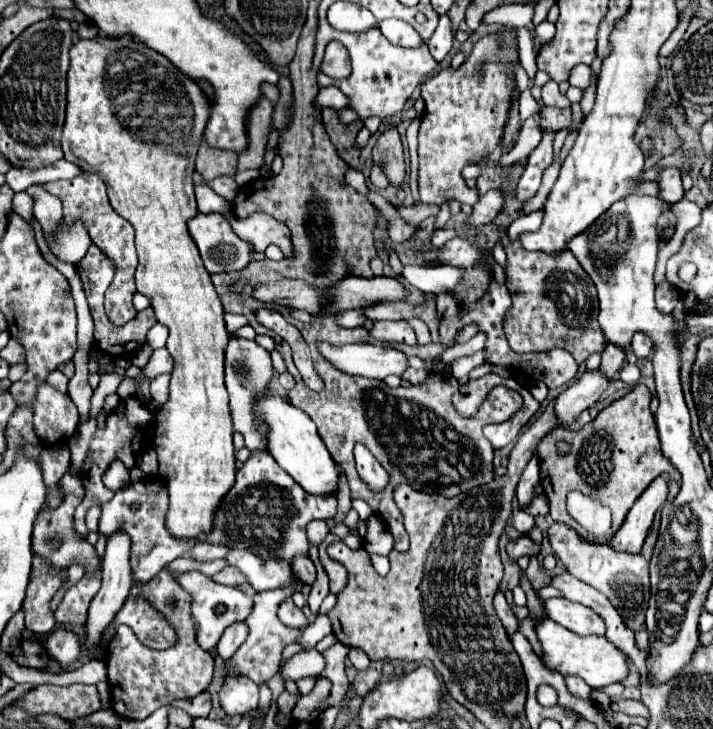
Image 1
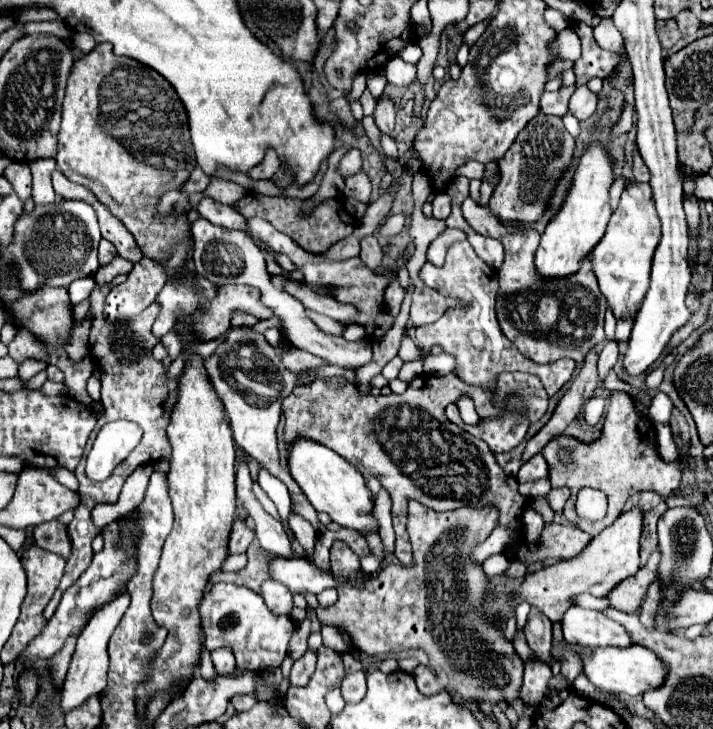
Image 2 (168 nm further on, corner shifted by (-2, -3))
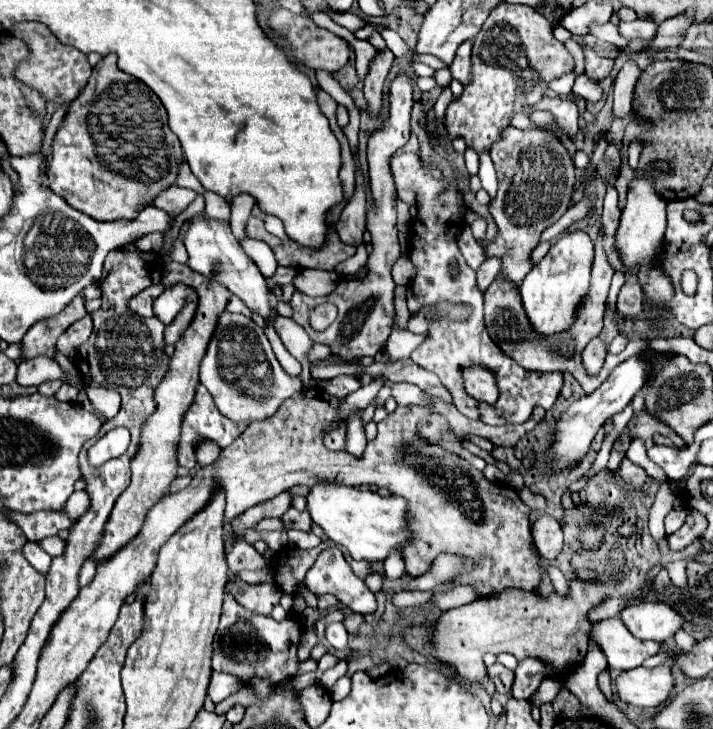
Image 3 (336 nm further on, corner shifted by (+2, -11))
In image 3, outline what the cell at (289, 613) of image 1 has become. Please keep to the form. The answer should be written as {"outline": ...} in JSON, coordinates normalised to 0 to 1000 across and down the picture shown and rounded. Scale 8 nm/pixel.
{"outline":[[[325,790],[320,812],[337,829],[342,829],[342,834],[370,845],[376,845],[384,837],[384,831],[393,826],[393,818],[396,818],[387,801],[345,801],[331,790]]]}

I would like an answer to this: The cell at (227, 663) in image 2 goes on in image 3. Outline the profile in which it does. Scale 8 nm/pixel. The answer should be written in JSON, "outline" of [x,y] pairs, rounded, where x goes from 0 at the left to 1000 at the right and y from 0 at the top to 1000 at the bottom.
{"outline":[[[297,922],[295,930],[295,941],[292,941],[292,955],[297,957],[297,963],[311,963],[314,957],[320,957],[323,952],[334,949],[339,944],[339,936],[325,927],[325,925],[314,925],[314,922]]]}

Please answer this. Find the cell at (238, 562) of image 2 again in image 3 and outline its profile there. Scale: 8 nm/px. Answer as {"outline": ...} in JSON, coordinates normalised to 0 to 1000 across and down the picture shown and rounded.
{"outline":[[[339,741],[331,743],[317,757],[317,768],[320,768],[320,779],[323,779],[325,787],[334,787],[339,782],[362,782],[362,779],[373,776],[367,760],[362,760],[353,746],[339,743]]]}

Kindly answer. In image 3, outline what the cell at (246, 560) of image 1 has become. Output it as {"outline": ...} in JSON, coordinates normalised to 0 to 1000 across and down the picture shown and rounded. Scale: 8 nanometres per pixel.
{"outline":[[[474,752],[454,754],[432,782],[426,801],[443,818],[466,815],[496,840],[516,842],[527,837],[527,820],[502,793]]]}

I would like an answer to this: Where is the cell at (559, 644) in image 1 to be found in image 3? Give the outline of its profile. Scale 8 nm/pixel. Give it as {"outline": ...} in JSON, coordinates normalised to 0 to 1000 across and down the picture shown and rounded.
{"outline":[[[928,911],[920,916],[886,916],[864,930],[864,947],[870,960],[886,968],[926,968],[945,949],[945,930],[940,914]]]}

